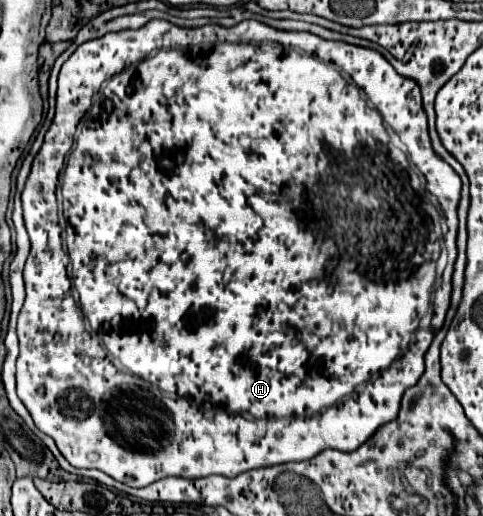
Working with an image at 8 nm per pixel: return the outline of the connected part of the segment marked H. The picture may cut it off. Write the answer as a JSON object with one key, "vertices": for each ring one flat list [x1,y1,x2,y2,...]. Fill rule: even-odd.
{"vertices":[[150,20,150,22,148,22,148,24,146,24,146,26,142,26,142,28,138,28,138,30,120,30,120,32,110,32,110,34,106,34,106,36,102,36,102,38,94,38,94,40,88,40,88,42,86,42,86,44,80,44,80,46,78,46,78,50,76,50,76,52,74,52,74,54,72,54,72,56,70,56,70,58,68,58,68,60,66,60,66,62,64,62,64,66,62,66,62,70,60,70,60,76,58,76,58,98,56,98,56,116,54,116,54,120,52,120,52,126,50,126,50,128,48,128,48,132,46,132,46,138,44,138,44,144,42,144,42,148,40,148,40,152,38,152,38,154,36,154,36,158,34,158,34,162,32,162,32,170,30,170,30,176,28,176,28,180,26,180,26,186,24,186,24,192,22,192,22,206,24,206,24,222,26,222,26,230,28,230,28,234,30,234,30,242,32,242,32,250,30,250,30,256,28,256,28,266,26,266,26,268,24,268,24,282,26,282,26,302,24,302,24,306,22,306,22,312,20,312,20,316,18,316,18,340,20,340,20,356,18,356,18,372,16,372,16,380,18,380,18,396,20,396,20,400,22,400,22,402,24,402,24,406,26,406,26,408,28,408,28,412,30,412,30,416,32,416,32,418,34,418,34,424,36,424,36,428,38,428,38,430,42,430,42,432,44,432,44,434,48,434,48,436,50,436,50,438,54,438,54,442,56,442,56,446,58,446,58,450,60,450,60,452,62,452,62,456,64,456,64,458,66,458,66,460,68,460,68,462,70,462,70,464,72,464,72,466,74,466,74,468,96,468,96,470,102,470,102,472,106,472,106,474,108,474,108,476,112,476,112,478,114,478,114,480,118,480,118,482,124,482,124,484,128,484,128,486,134,486,134,488,142,488,142,486,148,486,148,484,152,484,152,482,156,482,156,480,160,480,160,478,166,478,166,476,182,476,182,478,202,478,202,476,210,476,210,474,220,474,220,476,230,476,230,478,232,478,232,476,238,476,238,474,242,474,242,472,248,472,248,470,254,470,254,468,266,468,266,466,276,466,276,464,286,464,286,462,302,462,302,460,308,460,308,458,312,458,312,456,316,456,316,454,318,454,318,452,322,452,322,450,326,450,326,448,334,448,334,450,342,450,342,452,346,452,346,450,356,450,356,448,358,448,358,446,360,446,360,444,364,444,364,442,366,442,366,440,368,440,368,438,370,438,370,436,372,436,372,434,374,434,374,432,376,432,376,430,378,430,378,426,382,426,382,424,388,424,388,422,392,422,392,420,394,420,394,418,396,418,396,416,398,416,398,408,400,408,400,398,402,398,402,394,404,394,404,392,406,392,406,390,408,390,408,388,410,388,410,386,414,386,414,384,416,384,416,382,418,382,418,378,420,378,420,376,422,376,422,372,424,372,424,354,426,354,426,350,428,350,428,346,430,346,430,342,432,342,432,338,434,338,434,332,436,332,436,330,438,330,438,328,442,328,442,324,444,324,444,316,446,316,446,310,448,310,448,308,450,308,450,296,452,296,452,272,454,272,454,262,456,262,456,256,458,256,458,248,456,248,456,232,458,232,458,216,456,216,456,206,458,206,458,200,460,200,460,186,462,186,462,182,460,182,460,176,458,176,458,174,456,174,456,172,454,172,454,170,452,170,452,166,450,166,450,164,446,164,446,162,444,162,444,160,442,160,442,158,440,158,440,156,436,156,436,154,434,154,434,150,432,150,432,142,430,142,430,136,428,136,428,118,426,118,426,112,424,112,424,108,422,108,422,98,420,98,420,92,418,92,418,84,414,84,414,82,412,82,412,80,408,80,408,78,404,78,404,76,400,76,400,74,398,74,398,72,396,72,396,70,394,70,394,68,392,68,392,66,390,66,390,64,388,64,388,60,386,60,386,58,384,58,384,56,382,56,382,54,380,54,380,52,376,52,376,50,372,50,372,48,362,48,362,46,354,46,354,44,346,44,346,42,330,42,330,40,324,40,324,38,320,38,320,36,316,36,316,34,312,34,312,32,284,32,284,30,276,30,276,28,270,28,270,26,266,26,266,24,264,24,264,23,262,23,262,22,259,22,259,21,258,21,258,20,244,20,244,21,242,21,242,22,241,22,241,23,239,23,239,24,238,24,238,26,232,26,232,28,224,28,224,26,214,26,214,24,208,24,208,26,202,26,202,28,178,28,178,26,174,26,174,24,170,24,170,22,166,22,166,20],[324,60,326,60,326,62,334,62,334,64,338,64,338,66,340,66,340,68,342,68,342,70,344,70,344,72,346,72,346,74,348,74,348,76,350,76,350,78,352,78,352,80,354,80,354,84,356,84,356,86,358,86,358,88,354,88,354,84,352,84,352,82,348,82,348,80,346,80,346,78,342,78,342,74,340,74,340,72,338,72,338,70,336,70,336,68,334,68,334,64,326,64,326,62,324,62],[100,88,102,88,102,92,100,92,100,98,96,98,96,100,92,100,92,98,94,98,94,94,96,94,96,92,98,92,98,90,100,90],[360,88,362,88,362,90,364,90,364,92,366,92,366,96,368,96,368,98,370,98,370,100,372,100,372,104,374,104,374,106,376,106,376,108,378,108,378,110,376,110,376,108,368,108,368,102,366,102,366,98,364,98,364,96,362,96,362,90,360,90],[382,118,384,118,384,124,386,124,386,126,390,126,390,128,392,128,392,130,394,130,394,132,396,132,396,134,398,134,398,136,400,136,400,140,402,140,402,142,404,142,404,144,406,144,406,148,408,148,408,154,410,154,410,158,412,158,412,160,414,160,414,164,416,164,416,166,418,166,418,170,420,170,420,172,422,172,422,174,424,174,424,176,426,176,426,182,428,182,428,192,432,192,432,194,434,194,434,196,438,196,438,202,440,202,440,206,442,206,442,210,444,210,444,218,446,218,446,226,448,226,448,232,446,232,446,236,444,236,444,240,446,240,446,248,448,248,448,266,446,266,446,270,444,270,444,274,442,274,442,282,440,282,440,284,438,284,438,288,436,288,436,260,438,260,438,256,440,256,440,242,442,242,442,230,440,230,440,214,438,214,438,210,436,210,436,208,434,208,434,204,432,204,432,202,430,202,430,200,428,200,428,198,426,198,426,192,424,192,424,190,418,190,418,186,412,186,412,176,410,176,410,172,408,172,408,168,406,168,406,166,400,166,400,164,398,164,398,162,396,162,396,160,394,160,394,158,392,158,392,156,390,156,390,134,388,134,388,130,386,130,386,126,384,126,384,124,382,124],[58,176,60,176,60,178,62,178,62,180,60,180,60,182,62,182,62,198,64,198,64,200,62,200,62,202,64,202,64,216,66,216,66,220,68,220,68,225,67,225,67,227,66,227,66,228,65,228,65,235,67,235,67,237,66,237,66,241,65,241,65,242,66,242,66,246,67,246,67,250,68,250,68,256,70,256,70,262,71,262,71,264,72,264,72,284,73,284,73,288,76,288,76,292,78,292,78,296,80,296,80,304,78,304,78,302,74,302,74,298,72,298,72,292,68,292,68,286,72,286,72,284,70,284,70,276,68,276,68,272,66,272,66,264,68,264,68,256,66,256,66,252,64,252,64,250,62,250,62,238,60,238,60,232,62,232,62,230,60,230,60,226,58,226,58,216,56,216,56,186,58,186],[408,194,416,194,416,206,414,206,414,204,412,204,412,202,408,202,408,200,406,200,406,198,404,198,404,196,408,196],[434,226,436,226,436,230,438,230,438,236,436,236,436,244,430,244,430,228,434,228],[414,234,418,234,418,240,420,240,420,238,422,238,422,236,424,236,424,238,422,238,422,240,428,240,428,242,426,242,426,244,416,244,416,242,418,242,418,240,416,240,416,236,414,236],[434,288,436,288,436,300,434,300,434,318,432,318,432,326,430,326,430,328,428,328,428,330,424,330,424,328,420,328,420,316,426,316,426,312,428,312,428,308,430,308,430,304,432,304,432,296,434,296]]}

